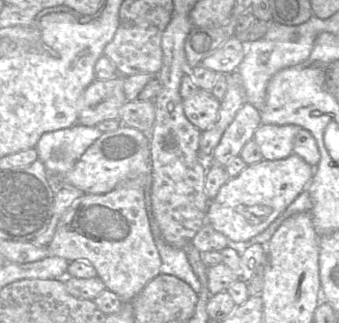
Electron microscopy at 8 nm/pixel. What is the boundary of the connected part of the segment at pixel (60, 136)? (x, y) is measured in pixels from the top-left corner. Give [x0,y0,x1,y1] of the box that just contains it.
[34,123,101,194]

